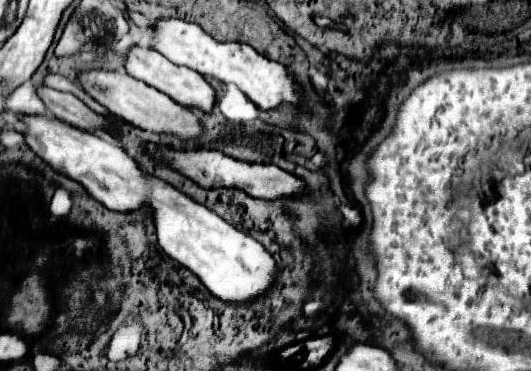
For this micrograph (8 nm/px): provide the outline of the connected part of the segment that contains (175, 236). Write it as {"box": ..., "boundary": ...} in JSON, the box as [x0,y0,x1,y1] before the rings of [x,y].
{"box":[23,115,277,303],"boundary":[[[25,115],[23,123],[27,125],[23,137],[29,149],[59,173],[79,181],[89,191],[89,195],[101,201],[107,209],[127,213],[131,209],[143,209],[143,205],[151,205],[155,211],[161,249],[171,259],[193,271],[211,291],[211,295],[227,303],[249,303],[273,287],[277,279],[277,265],[267,249],[259,245],[259,241],[247,233],[237,231],[217,213],[183,195],[165,181],[147,177],[121,145],[103,141],[89,131],[43,115]]]}

